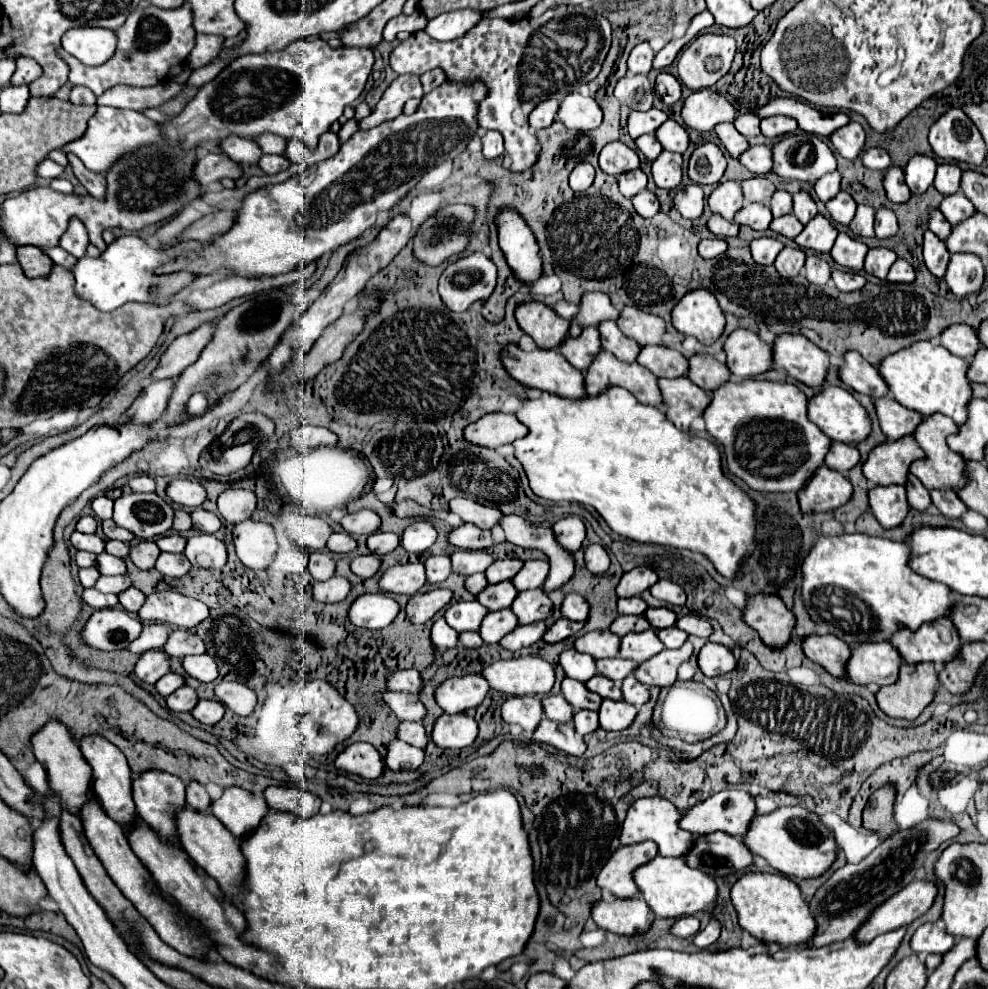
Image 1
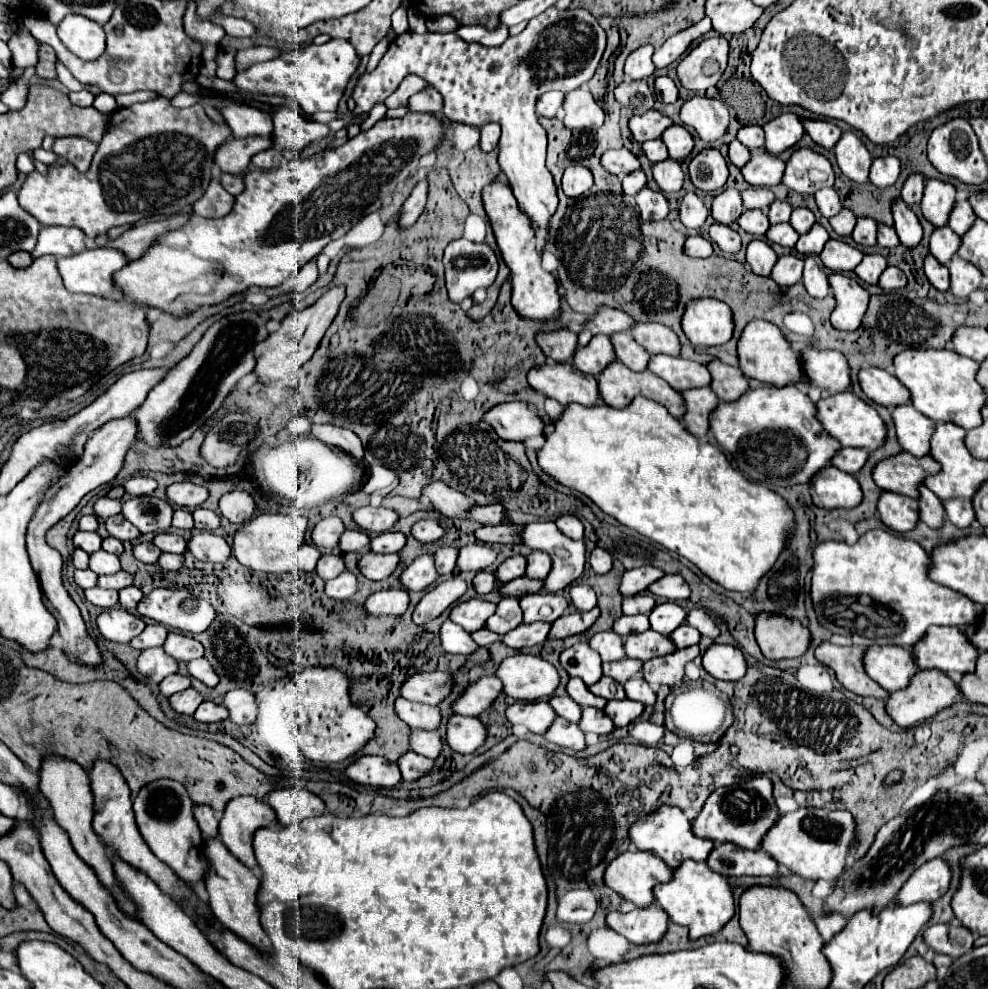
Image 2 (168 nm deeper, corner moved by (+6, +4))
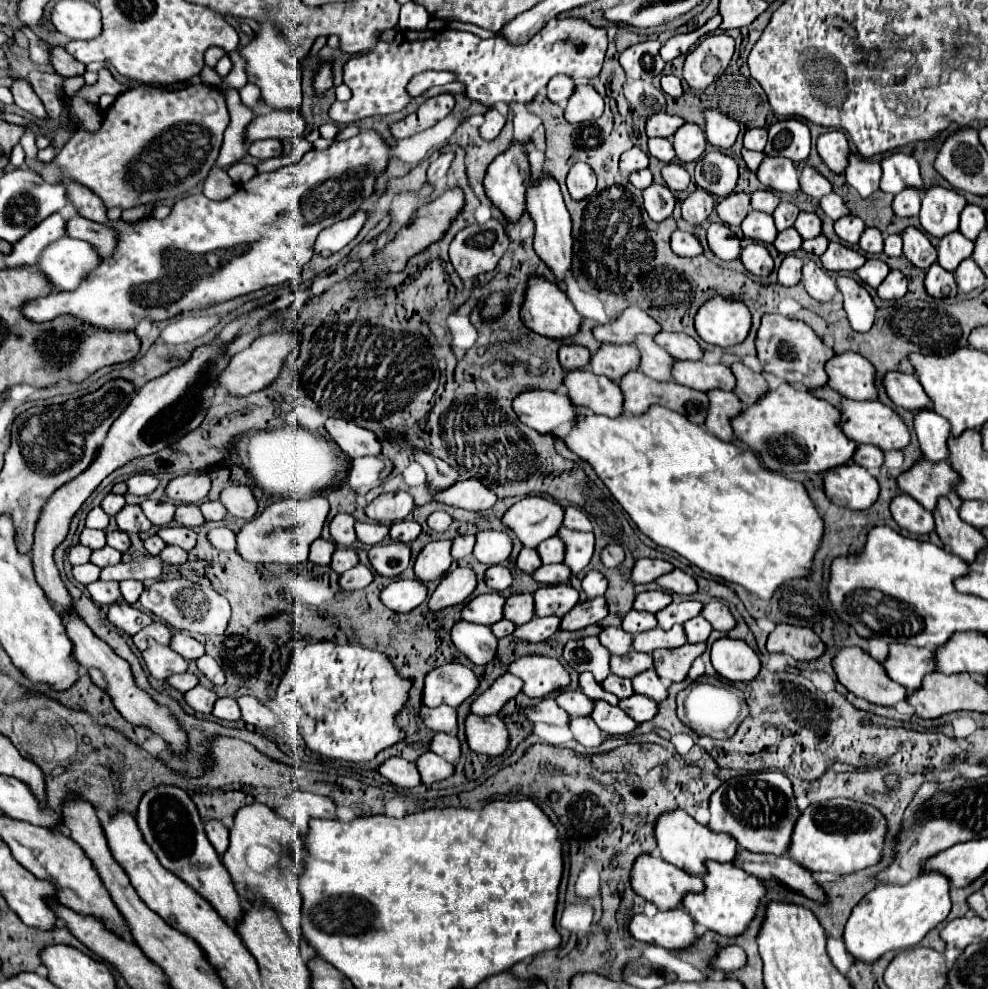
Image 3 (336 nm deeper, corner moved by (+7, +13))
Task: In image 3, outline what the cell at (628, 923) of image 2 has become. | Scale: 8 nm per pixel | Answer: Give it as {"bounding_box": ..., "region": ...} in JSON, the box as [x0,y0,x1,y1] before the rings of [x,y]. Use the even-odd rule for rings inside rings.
{"bounding_box":[630,907,700,949],"region":[[[684,907],[676,911],[660,911],[654,917],[634,915],[630,923],[630,933],[636,941],[658,945],[664,949],[688,949],[700,937],[696,931],[696,923],[684,911]]]}

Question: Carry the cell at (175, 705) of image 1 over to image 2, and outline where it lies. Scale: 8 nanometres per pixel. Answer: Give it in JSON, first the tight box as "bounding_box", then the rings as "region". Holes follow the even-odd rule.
{"bounding_box":[169,688,203,716],"region":[[[187,688],[185,692],[177,692],[169,698],[171,702],[171,708],[179,714],[187,714],[187,716],[193,716],[193,712],[197,710],[197,706],[203,702],[201,694],[195,690],[195,688]]]}

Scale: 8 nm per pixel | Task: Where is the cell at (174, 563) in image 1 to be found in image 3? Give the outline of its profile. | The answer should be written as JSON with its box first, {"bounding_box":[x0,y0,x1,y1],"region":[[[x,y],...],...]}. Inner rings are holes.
{"bounding_box":[160,545,188,565],"region":[[[168,545],[168,547],[162,549],[160,559],[162,559],[164,563],[170,563],[170,565],[182,565],[182,563],[186,563],[188,553],[186,553],[184,549],[180,549],[180,547],[170,547],[170,545]]]}

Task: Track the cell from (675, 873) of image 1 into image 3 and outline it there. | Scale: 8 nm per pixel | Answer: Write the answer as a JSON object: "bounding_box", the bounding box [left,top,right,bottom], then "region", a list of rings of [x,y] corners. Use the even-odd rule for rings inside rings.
{"bounding_box":[682,861,768,937],"region":[[[710,861],[708,875],[704,877],[704,885],[706,885],[704,893],[688,893],[682,901],[682,905],[688,909],[688,913],[700,927],[720,933],[724,937],[742,935],[750,927],[762,899],[768,893],[768,887],[758,877],[748,875],[744,869],[740,869],[732,863]]]}

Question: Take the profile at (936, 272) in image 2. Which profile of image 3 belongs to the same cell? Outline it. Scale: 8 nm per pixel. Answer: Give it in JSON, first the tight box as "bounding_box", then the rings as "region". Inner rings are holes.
{"bounding_box":[926,263,958,299],"region":[[[934,263],[932,269],[926,273],[926,291],[930,297],[936,297],[936,299],[954,297],[958,293],[958,285],[952,273],[944,271],[938,263]]]}

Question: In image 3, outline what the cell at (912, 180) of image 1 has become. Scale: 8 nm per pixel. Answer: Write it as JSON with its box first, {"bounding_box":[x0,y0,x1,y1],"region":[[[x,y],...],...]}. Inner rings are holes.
{"bounding_box":[892,189,920,217],"region":[[[904,189],[898,193],[892,201],[892,211],[894,215],[900,217],[914,217],[920,211],[920,191],[916,189]]]}

